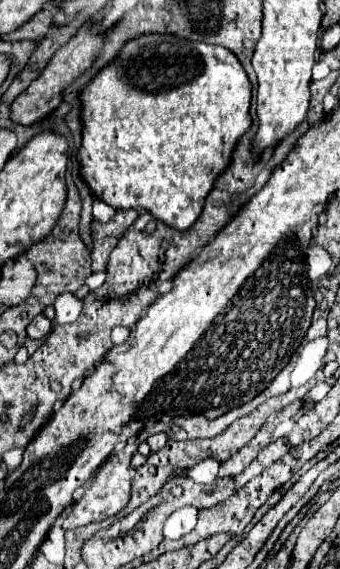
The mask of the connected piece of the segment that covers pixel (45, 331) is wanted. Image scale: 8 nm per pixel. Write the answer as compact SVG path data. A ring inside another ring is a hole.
M38 315L36 319L32 319L32 323L26 327L26 331L28 331L30 339L44 339L50 335L52 323L44 315Z

